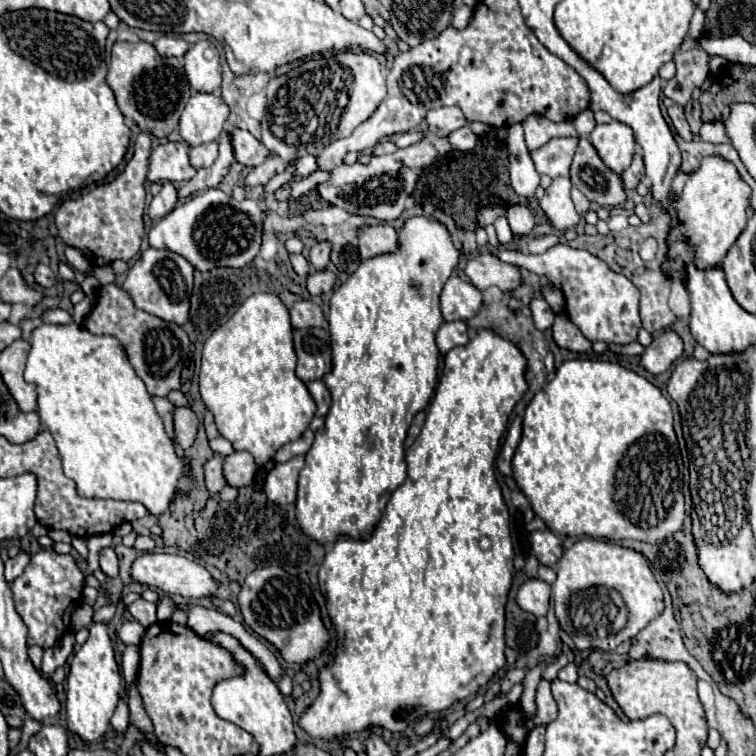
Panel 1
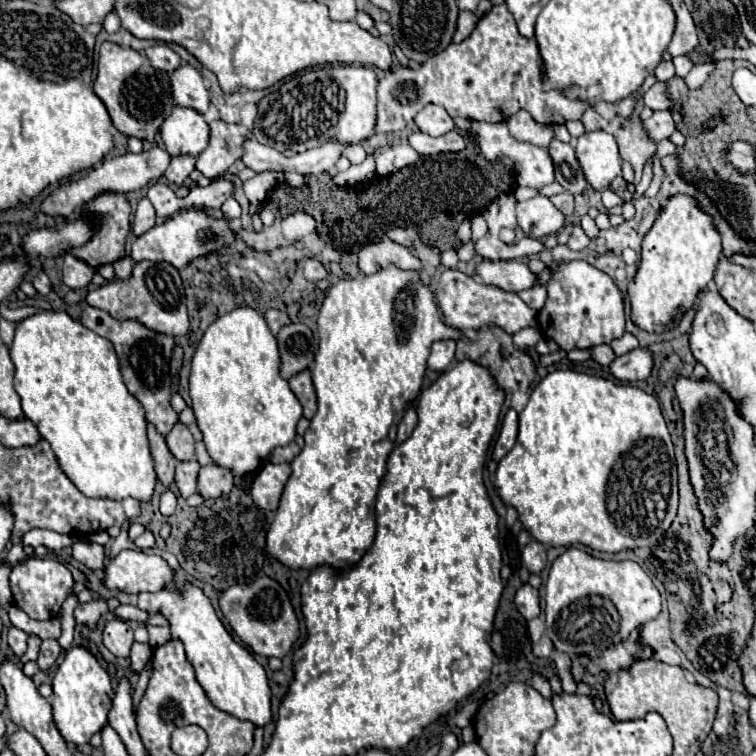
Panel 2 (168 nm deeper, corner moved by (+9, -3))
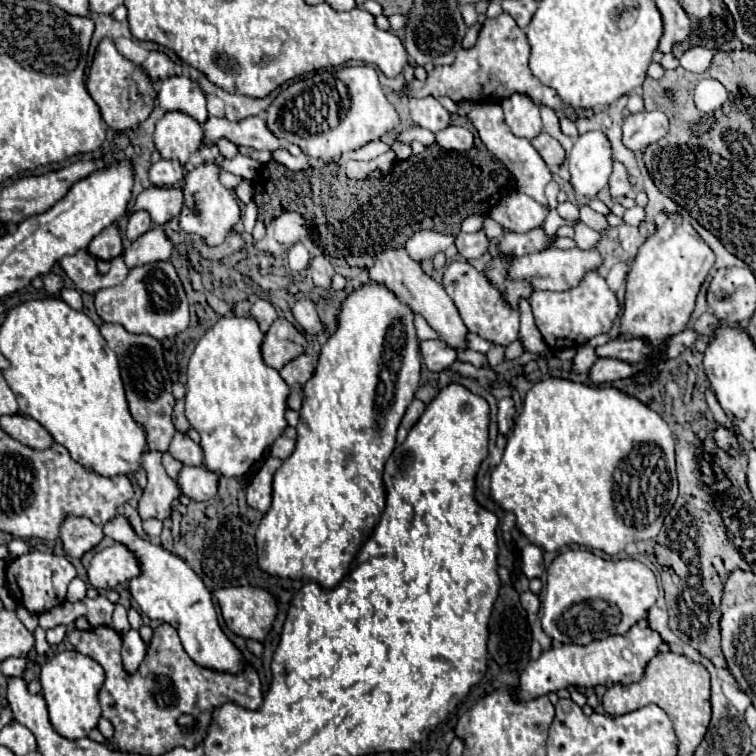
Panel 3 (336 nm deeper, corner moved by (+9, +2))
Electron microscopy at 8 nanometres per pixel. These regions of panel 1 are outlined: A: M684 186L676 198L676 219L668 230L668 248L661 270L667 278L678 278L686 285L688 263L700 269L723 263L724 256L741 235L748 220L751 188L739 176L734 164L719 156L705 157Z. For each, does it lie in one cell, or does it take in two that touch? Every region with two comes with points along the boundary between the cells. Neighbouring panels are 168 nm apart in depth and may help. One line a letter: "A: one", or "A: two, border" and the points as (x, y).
A: one

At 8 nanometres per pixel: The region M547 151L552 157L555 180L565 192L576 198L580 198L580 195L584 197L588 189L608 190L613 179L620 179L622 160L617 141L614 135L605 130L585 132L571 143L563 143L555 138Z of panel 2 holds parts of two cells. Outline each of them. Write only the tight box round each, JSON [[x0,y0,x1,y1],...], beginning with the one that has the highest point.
[[574,130,622,192],[547,138,591,198]]

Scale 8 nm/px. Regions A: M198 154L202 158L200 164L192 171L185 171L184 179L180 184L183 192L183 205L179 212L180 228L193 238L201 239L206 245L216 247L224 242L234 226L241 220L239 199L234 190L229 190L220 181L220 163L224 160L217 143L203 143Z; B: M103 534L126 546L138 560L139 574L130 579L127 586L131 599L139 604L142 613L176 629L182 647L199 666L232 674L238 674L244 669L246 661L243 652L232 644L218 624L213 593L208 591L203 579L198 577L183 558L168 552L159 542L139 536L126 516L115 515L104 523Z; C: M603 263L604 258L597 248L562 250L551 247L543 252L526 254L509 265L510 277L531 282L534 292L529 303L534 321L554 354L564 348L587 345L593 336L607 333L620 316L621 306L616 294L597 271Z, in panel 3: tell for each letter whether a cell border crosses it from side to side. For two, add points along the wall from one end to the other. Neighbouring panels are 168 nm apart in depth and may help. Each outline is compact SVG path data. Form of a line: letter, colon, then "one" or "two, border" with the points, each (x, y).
A: one
B: one
C: two, border (596, 271), (590, 271), (573, 288), (562, 292), (554, 290), (534, 292)

